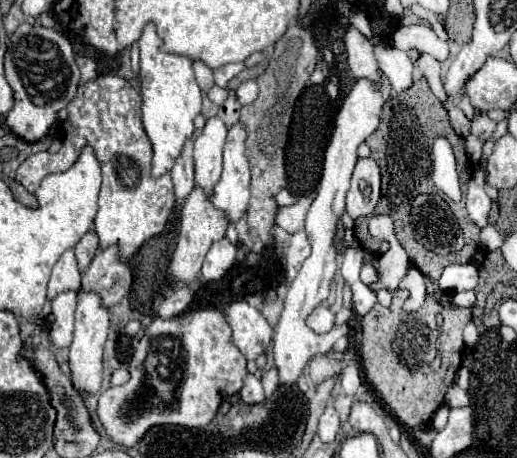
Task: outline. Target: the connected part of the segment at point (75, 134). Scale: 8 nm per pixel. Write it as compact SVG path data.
M99 75L97 79L81 85L77 89L75 99L57 113L57 121L63 129L63 147L51 155L51 153L35 153L29 159L25 159L21 163L21 167L17 169L17 181L29 191L35 193L41 179L49 173L61 173L67 171L75 159L81 147L91 145L97 153L97 159L101 163L103 169L103 187L99 193L99 211L95 217L95 231L99 235L99 243L101 249L109 247L109 245L119 245L119 255L121 259L131 259L133 253L151 237L159 235L165 225L167 219L175 207L175 191L173 191L173 181L171 175L161 175L161 177L151 177L151 159L153 159L153 149L151 149L151 141L145 135L143 123L141 123L141 97L137 93L137 89L127 83L121 77L115 75Z

